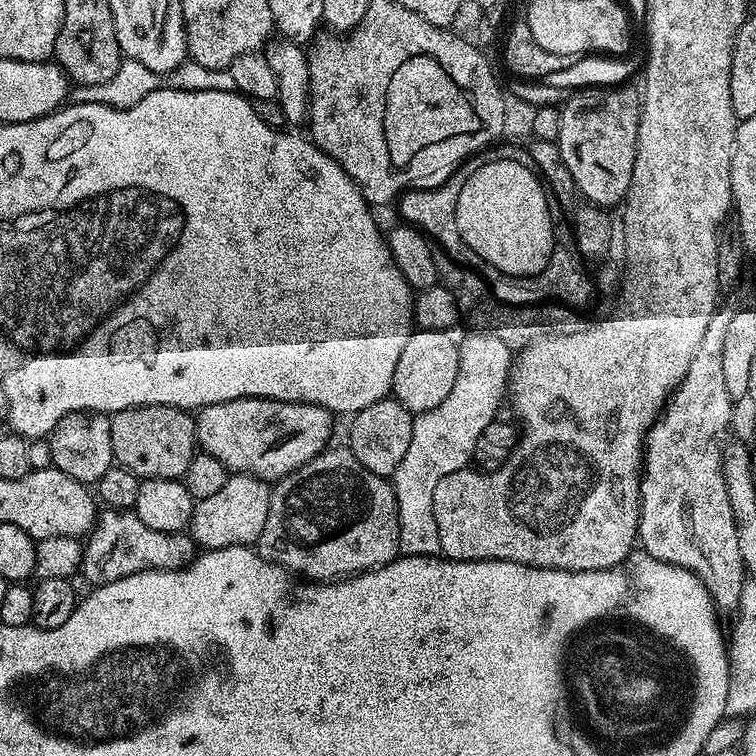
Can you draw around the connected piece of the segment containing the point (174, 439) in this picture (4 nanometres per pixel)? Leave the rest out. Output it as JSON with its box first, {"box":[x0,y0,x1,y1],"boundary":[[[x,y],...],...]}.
{"box":[110,404,196,480],"boundary":[[[143,404],[111,413],[110,446],[115,463],[141,480],[180,480],[195,458],[196,421],[191,411],[165,404]]]}

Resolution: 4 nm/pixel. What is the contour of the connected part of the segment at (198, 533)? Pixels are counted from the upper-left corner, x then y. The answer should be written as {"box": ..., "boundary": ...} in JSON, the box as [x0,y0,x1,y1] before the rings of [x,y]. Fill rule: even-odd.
{"box":[190,474,272,549],"boundary":[[[247,474],[229,475],[226,486],[211,498],[195,501],[190,535],[201,549],[229,548],[235,544],[252,546],[259,541],[270,514],[272,488],[265,481]]]}

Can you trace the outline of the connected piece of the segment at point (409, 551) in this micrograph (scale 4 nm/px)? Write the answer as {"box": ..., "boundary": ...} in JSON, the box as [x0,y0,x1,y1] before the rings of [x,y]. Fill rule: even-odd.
{"box":[390,330,514,556],"boundary":[[[495,330],[489,332],[468,332],[459,337],[458,343],[458,378],[454,378],[454,390],[446,394],[446,399],[438,402],[434,410],[419,413],[413,419],[414,434],[410,438],[410,446],[398,462],[398,470],[390,477],[390,483],[396,501],[398,502],[398,516],[400,522],[400,537],[398,546],[406,556],[440,556],[438,542],[438,522],[434,522],[434,489],[446,474],[454,474],[458,470],[469,467],[473,463],[472,455],[478,452],[477,444],[486,426],[501,415],[500,403],[505,403],[508,391],[508,377],[512,374],[514,363],[514,348],[512,344],[503,340]]]}

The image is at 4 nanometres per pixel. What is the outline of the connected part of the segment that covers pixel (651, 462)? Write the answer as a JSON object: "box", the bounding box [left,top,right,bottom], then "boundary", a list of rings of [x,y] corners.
{"box":[638,310,746,610],"boundary":[[[718,310],[710,318],[710,326],[706,326],[706,334],[702,334],[702,342],[690,362],[688,373],[680,379],[680,385],[671,397],[670,407],[662,423],[647,437],[646,459],[642,464],[640,481],[638,533],[643,551],[667,564],[677,564],[685,571],[695,573],[706,586],[713,605],[720,610],[738,608],[739,596],[746,579],[742,554],[738,554],[734,510],[731,509],[726,478],[723,477],[722,449],[729,439],[728,434],[730,435],[728,403],[733,400],[726,390],[726,381],[722,378],[722,346],[726,342],[726,329],[730,326],[731,317],[731,311]]]}

